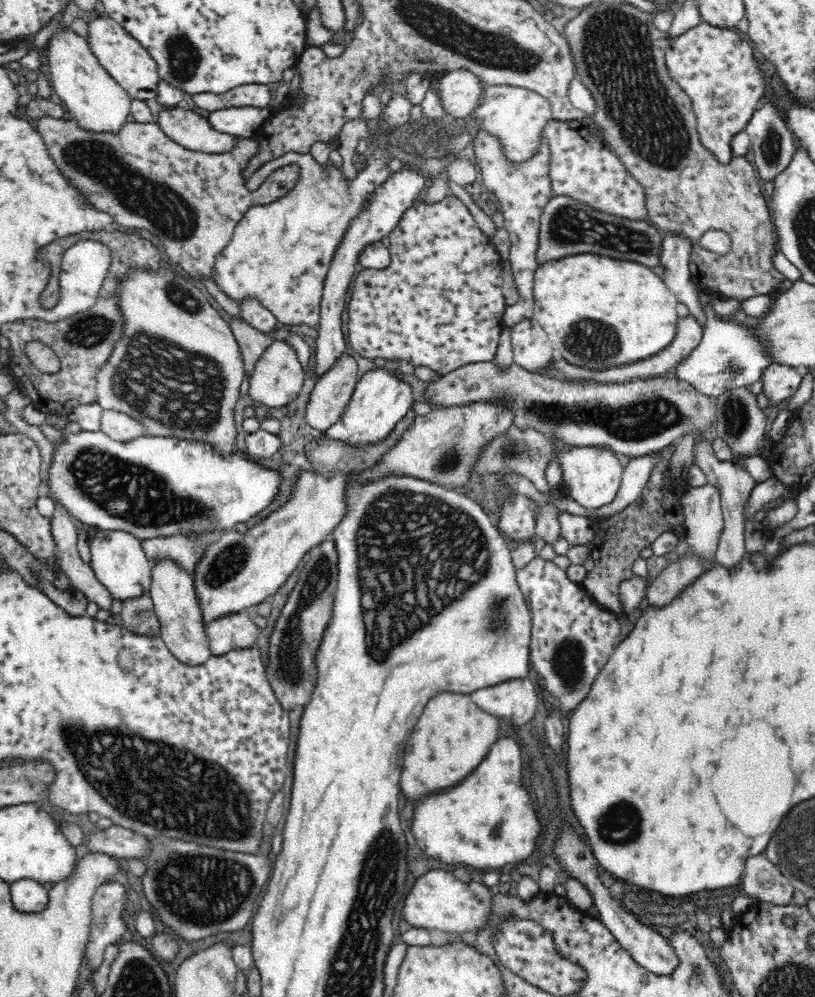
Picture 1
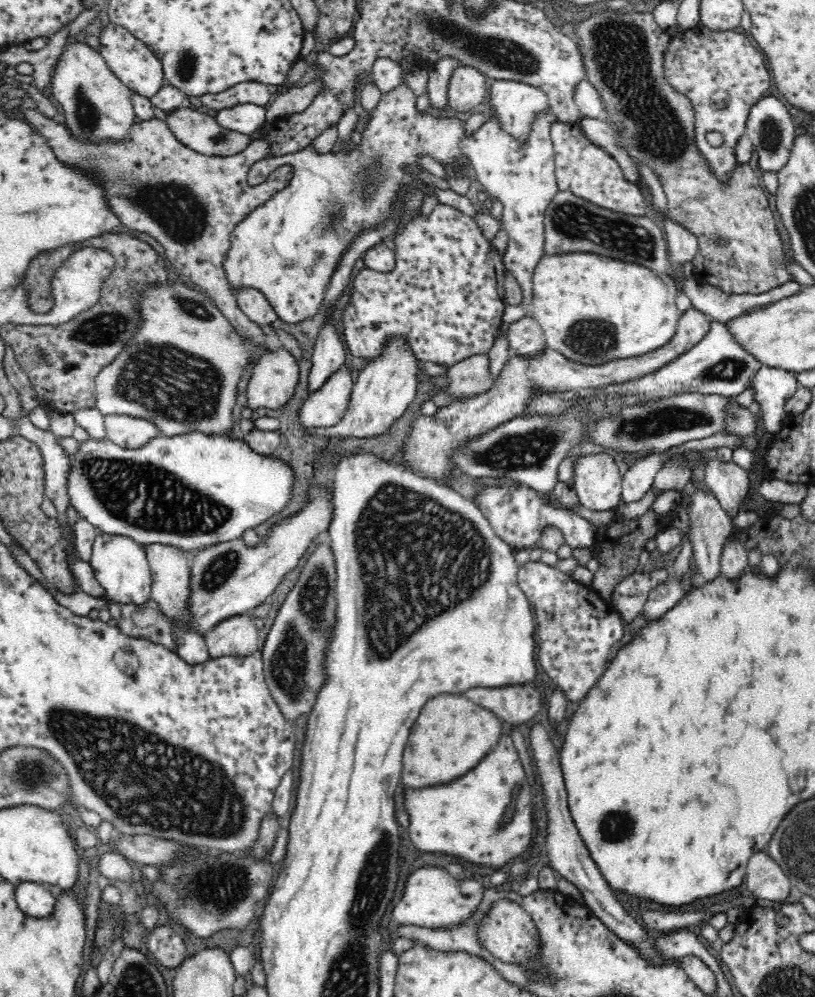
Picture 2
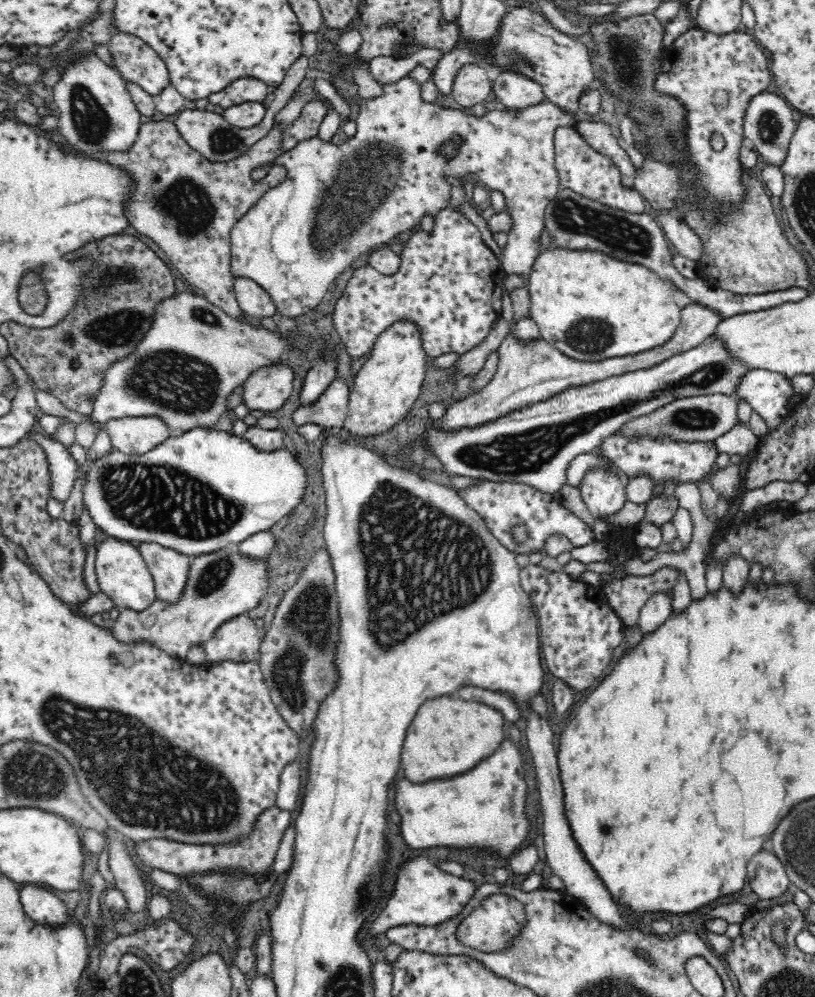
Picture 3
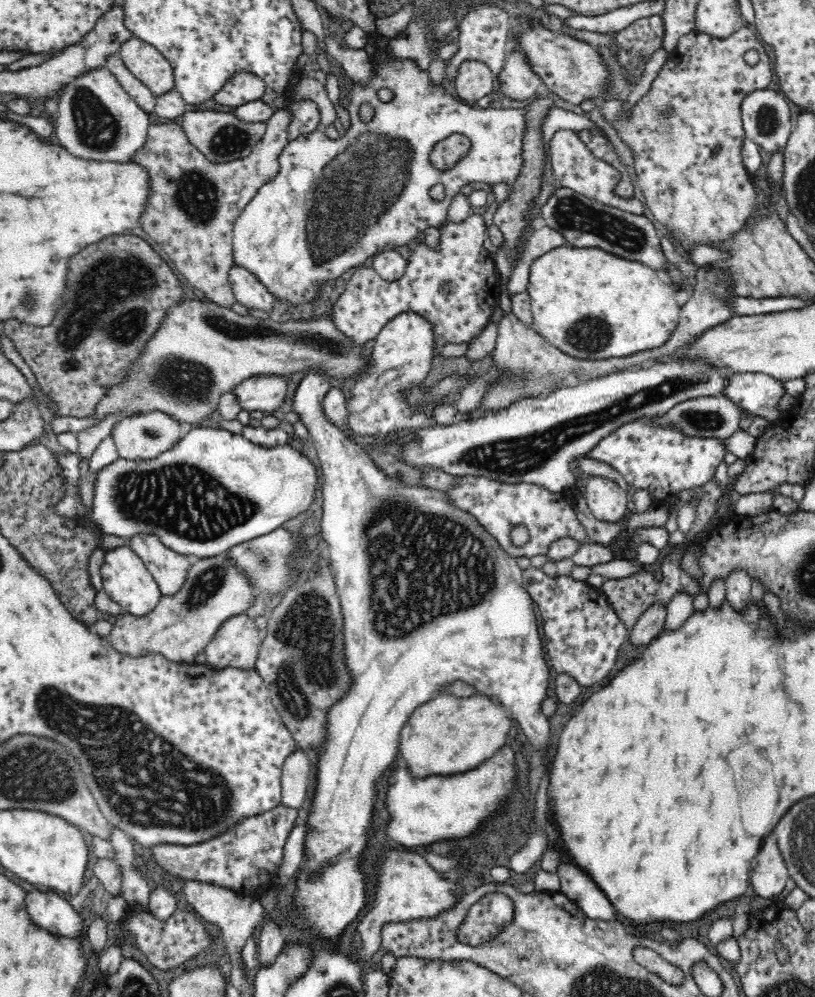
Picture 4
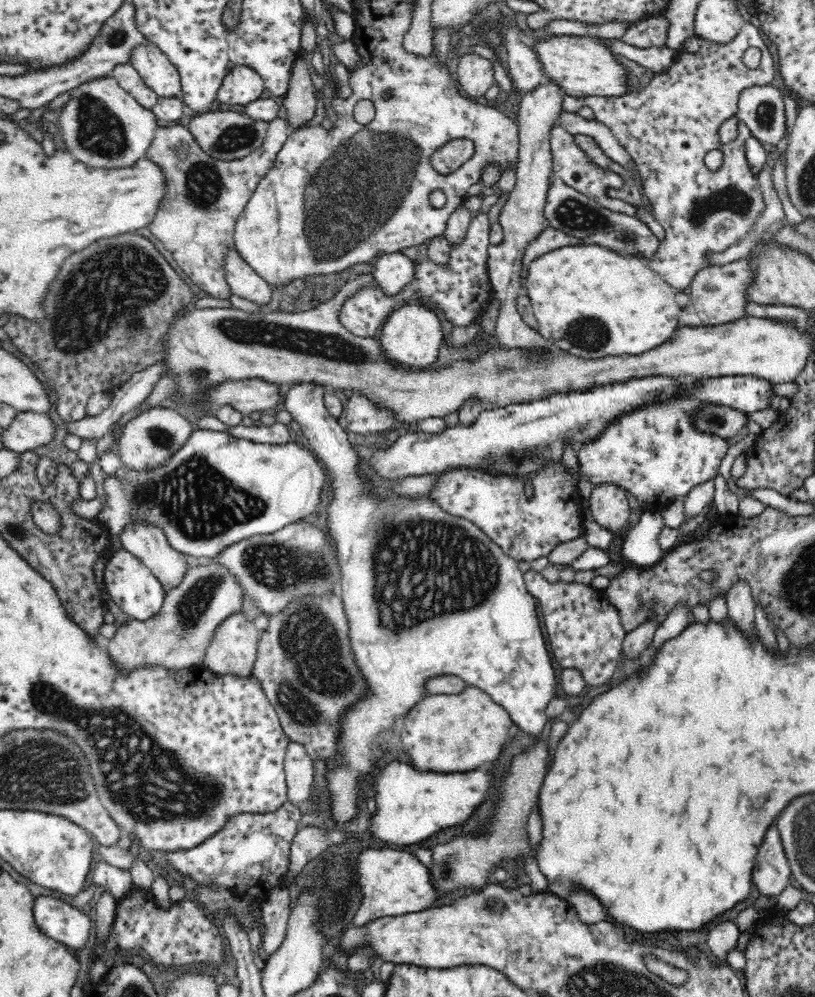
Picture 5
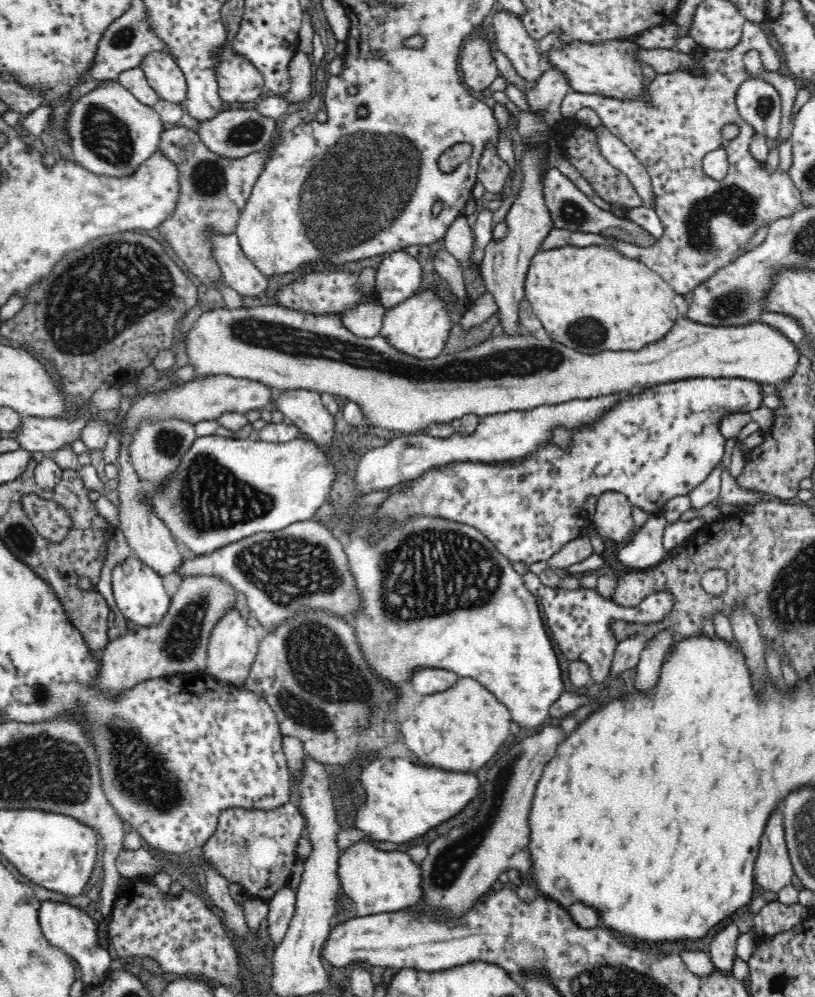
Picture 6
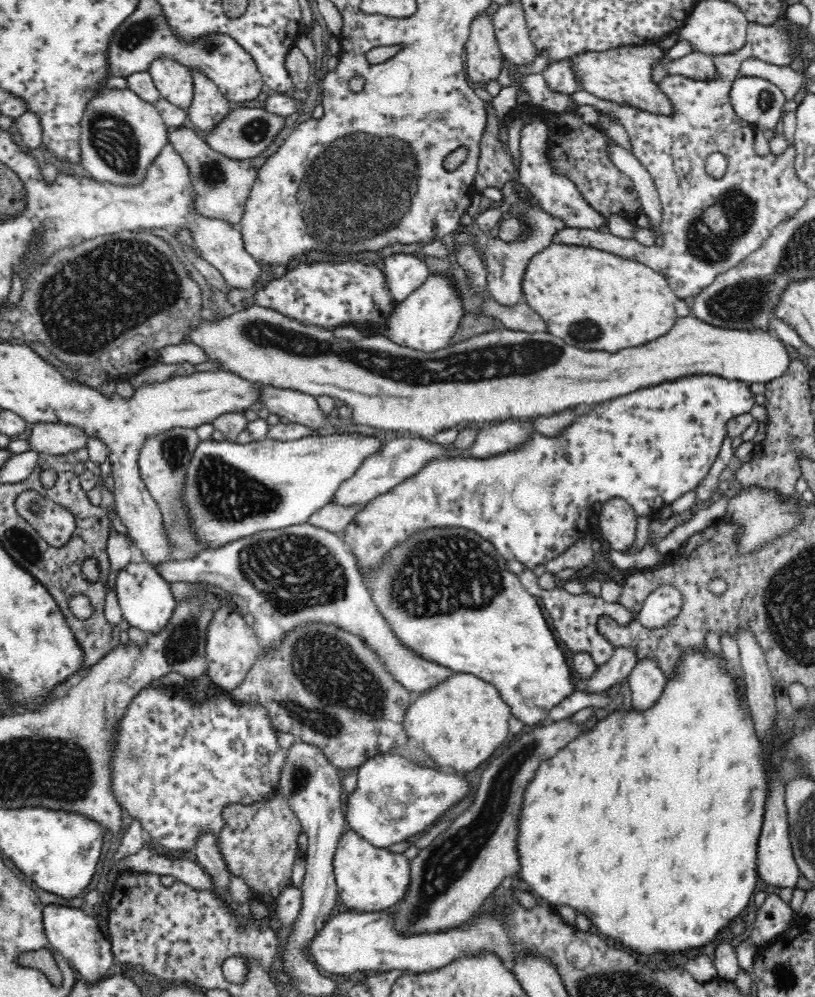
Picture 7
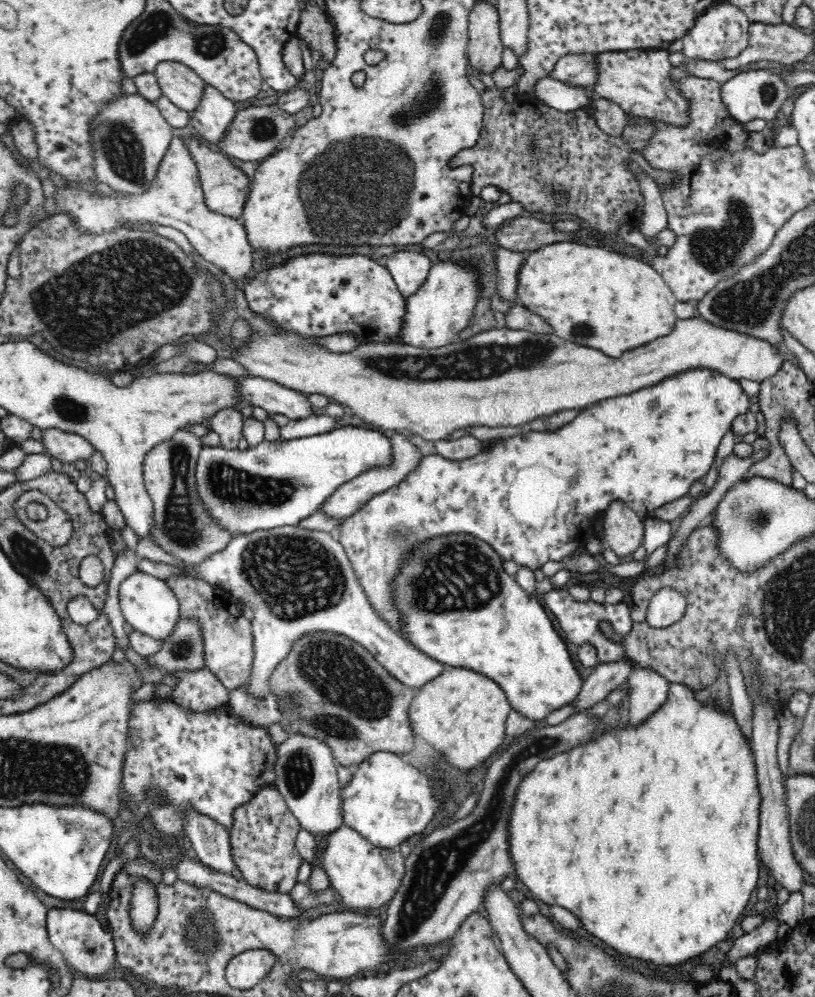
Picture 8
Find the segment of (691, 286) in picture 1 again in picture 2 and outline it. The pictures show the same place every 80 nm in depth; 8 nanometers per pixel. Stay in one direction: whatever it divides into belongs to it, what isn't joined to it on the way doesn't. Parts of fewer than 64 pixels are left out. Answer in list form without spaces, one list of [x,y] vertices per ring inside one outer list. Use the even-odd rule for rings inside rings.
[[[666,219],[661,227],[665,233],[666,255],[668,255],[672,271],[674,271],[674,276],[668,280],[676,291],[682,291],[685,294],[685,290],[681,286],[683,280],[686,279],[683,266],[696,256],[699,248],[698,239],[690,231],[670,219]]]

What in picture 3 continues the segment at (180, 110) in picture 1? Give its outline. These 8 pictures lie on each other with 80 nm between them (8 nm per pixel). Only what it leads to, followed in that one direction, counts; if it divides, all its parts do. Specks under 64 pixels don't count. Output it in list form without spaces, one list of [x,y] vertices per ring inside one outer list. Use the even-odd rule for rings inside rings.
[[[292,77],[285,78],[282,84],[276,87],[276,91],[274,92],[275,99],[271,103],[271,107],[265,112],[265,117],[262,119],[262,122],[247,129],[230,125],[221,114],[198,110],[190,105],[178,112],[173,123],[176,125],[178,133],[184,138],[184,141],[194,150],[197,150],[200,154],[203,154],[206,158],[214,162],[228,162],[232,158],[238,158],[238,156],[245,154],[250,146],[258,142],[261,138],[264,138],[273,129],[276,113],[286,106],[288,99],[300,84],[302,84],[302,81]]]

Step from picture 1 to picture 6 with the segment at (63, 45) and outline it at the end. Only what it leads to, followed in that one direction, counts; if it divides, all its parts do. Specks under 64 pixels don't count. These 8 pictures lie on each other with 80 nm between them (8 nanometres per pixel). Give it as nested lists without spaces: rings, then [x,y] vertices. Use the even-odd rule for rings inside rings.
[[[117,79],[100,81],[86,94],[72,102],[64,128],[70,141],[74,160],[86,170],[108,176],[133,174],[148,158],[156,153],[162,119],[153,107],[146,107]]]

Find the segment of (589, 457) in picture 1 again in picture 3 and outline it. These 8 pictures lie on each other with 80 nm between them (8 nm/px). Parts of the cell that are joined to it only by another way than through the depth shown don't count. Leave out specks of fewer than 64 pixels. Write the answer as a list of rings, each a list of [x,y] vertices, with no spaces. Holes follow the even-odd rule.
[[[606,463],[589,468],[577,486],[594,518],[614,515],[627,501],[624,484],[611,467]]]

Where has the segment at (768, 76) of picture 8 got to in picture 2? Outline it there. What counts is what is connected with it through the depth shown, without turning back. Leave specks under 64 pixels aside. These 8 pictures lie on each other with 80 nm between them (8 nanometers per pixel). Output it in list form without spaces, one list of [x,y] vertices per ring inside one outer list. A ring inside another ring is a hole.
[[[774,96],[762,97],[750,109],[745,135],[752,141],[753,149],[758,154],[758,166],[764,173],[778,173],[788,162],[796,138],[791,113],[787,106]]]

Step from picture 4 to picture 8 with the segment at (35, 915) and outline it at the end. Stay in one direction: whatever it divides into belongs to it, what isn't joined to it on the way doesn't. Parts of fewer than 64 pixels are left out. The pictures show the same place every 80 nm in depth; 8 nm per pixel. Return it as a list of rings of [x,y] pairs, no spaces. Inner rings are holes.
[[[50,908],[47,914],[47,935],[56,950],[59,950],[65,961],[83,972],[86,976],[94,977],[106,974],[110,968],[114,968],[116,962],[116,949],[114,949],[113,937],[102,928],[94,915],[86,911],[74,912],[74,910],[58,910]]]

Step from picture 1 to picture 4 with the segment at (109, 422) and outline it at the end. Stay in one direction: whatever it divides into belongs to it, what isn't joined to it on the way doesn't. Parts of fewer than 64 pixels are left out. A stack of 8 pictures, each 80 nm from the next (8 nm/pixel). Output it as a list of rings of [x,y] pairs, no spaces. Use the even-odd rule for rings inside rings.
[[[162,412],[122,418],[111,434],[116,455],[130,460],[154,458],[181,440],[180,423]]]

